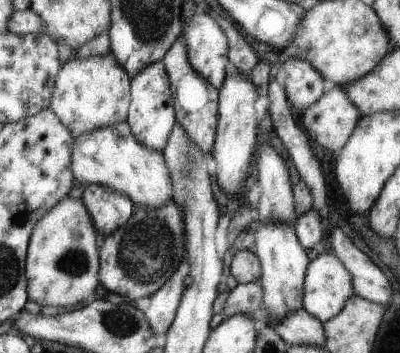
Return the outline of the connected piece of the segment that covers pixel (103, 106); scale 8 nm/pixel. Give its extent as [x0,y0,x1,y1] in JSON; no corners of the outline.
[48,53,130,138]

